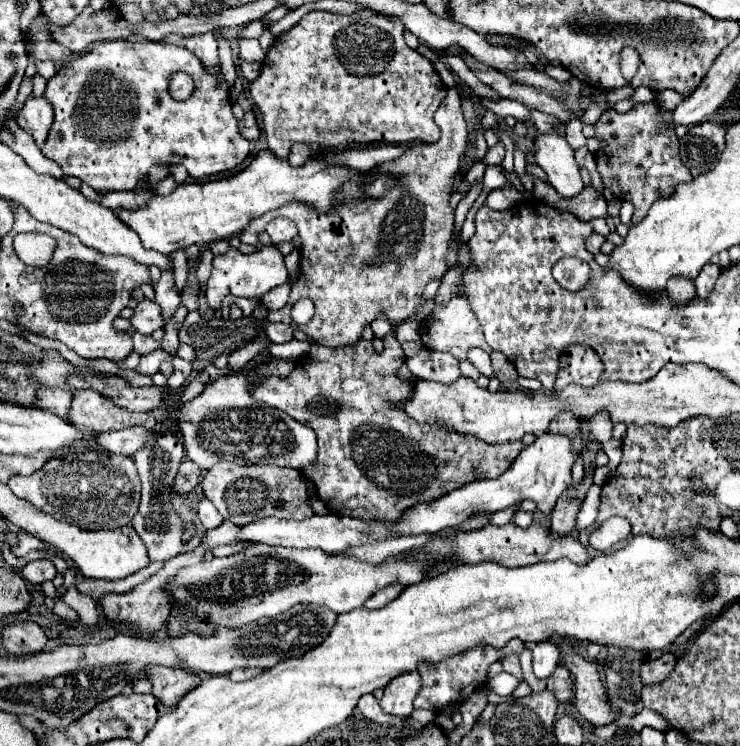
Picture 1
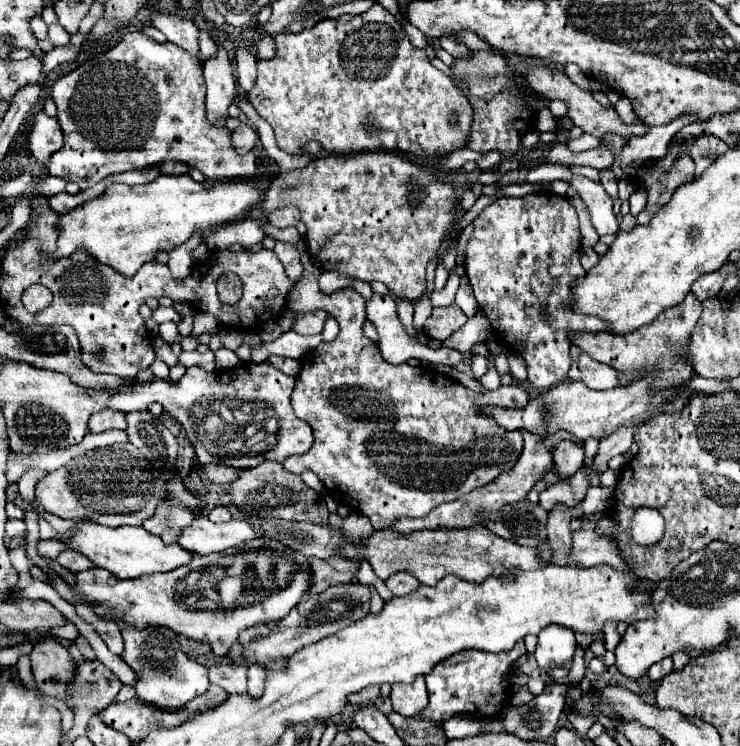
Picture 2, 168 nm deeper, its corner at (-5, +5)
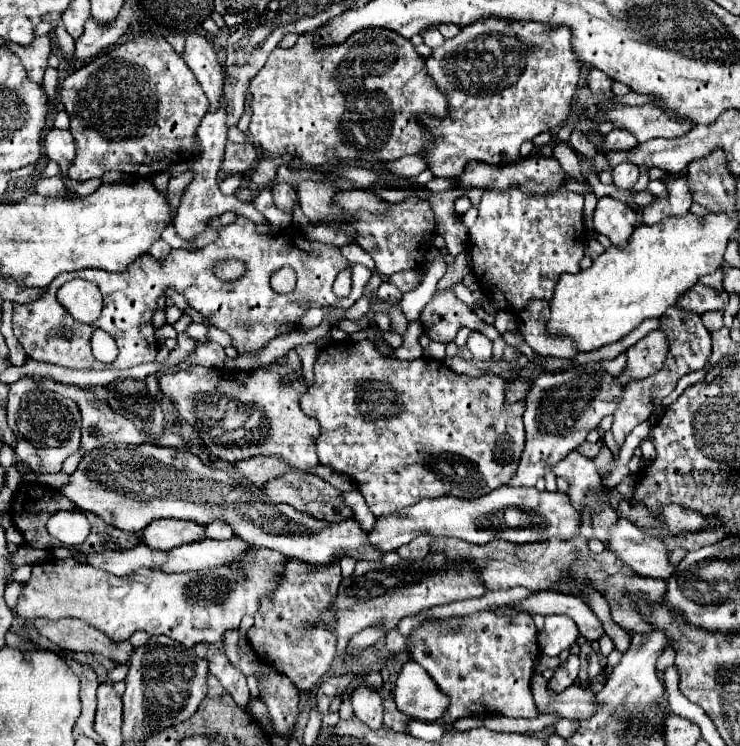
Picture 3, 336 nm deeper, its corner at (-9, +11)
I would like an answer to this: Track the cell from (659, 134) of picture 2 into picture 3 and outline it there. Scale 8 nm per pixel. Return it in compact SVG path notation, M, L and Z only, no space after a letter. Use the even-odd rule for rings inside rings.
M622 163L622 165L618 165L618 167L612 171L612 181L614 181L614 185L616 185L618 189L632 189L634 183L638 181L638 173L640 173L640 171L636 171L634 165Z

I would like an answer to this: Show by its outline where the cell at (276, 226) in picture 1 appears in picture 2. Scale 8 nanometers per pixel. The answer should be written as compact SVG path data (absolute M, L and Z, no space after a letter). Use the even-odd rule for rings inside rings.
M286 207L286 209L272 211L272 213L268 215L268 221L270 221L270 225L282 229L282 227L296 225L296 223L300 221L300 215L298 215L298 209L296 209L296 207Z

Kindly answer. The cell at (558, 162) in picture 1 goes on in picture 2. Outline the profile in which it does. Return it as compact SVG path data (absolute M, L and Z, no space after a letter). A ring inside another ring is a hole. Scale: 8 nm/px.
M572 175L568 185L572 189L576 189L580 199L586 203L586 207L590 211L592 225L596 227L596 231L600 235L616 233L620 229L616 215L612 213L612 199L608 197L608 193L602 189L600 183L594 183L582 175Z

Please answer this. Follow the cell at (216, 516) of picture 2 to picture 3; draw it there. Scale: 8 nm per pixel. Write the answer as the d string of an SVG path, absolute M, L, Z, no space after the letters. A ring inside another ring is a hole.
M214 521L214 525L206 527L206 529L204 529L204 535L206 535L206 539L220 539L220 541L222 541L222 539L230 539L230 537L234 537L230 525L220 523L220 521Z

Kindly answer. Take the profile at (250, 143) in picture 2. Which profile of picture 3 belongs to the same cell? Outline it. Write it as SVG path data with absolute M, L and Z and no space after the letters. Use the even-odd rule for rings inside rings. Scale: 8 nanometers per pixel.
M226 143L226 155L222 159L222 169L220 169L220 179L226 179L236 173L246 173L250 171L252 163L256 159L256 149L250 143Z

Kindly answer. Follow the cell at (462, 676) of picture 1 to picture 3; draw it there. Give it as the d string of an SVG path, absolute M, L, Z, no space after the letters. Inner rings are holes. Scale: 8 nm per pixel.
M476 611L464 617L424 621L408 635L408 647L412 651L412 659L420 663L438 683L438 687L450 697L450 707L442 717L444 723L454 723L456 719L482 713L500 713L506 717L524 717L524 719L538 717L530 693L530 679L534 675L534 661L540 653L536 643L536 627L528 613L506 617L496 615L492 611Z

